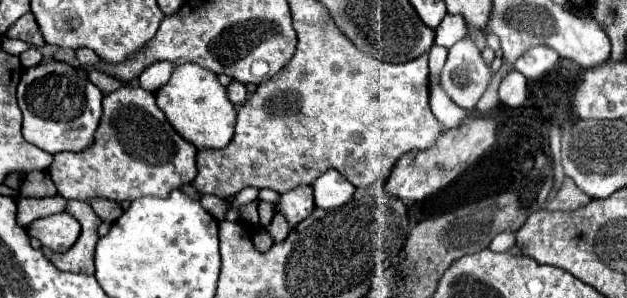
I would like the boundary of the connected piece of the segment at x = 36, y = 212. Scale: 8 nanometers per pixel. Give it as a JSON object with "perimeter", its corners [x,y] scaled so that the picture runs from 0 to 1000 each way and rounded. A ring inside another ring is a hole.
{"perimeter":[[[85,658],[75,671],[43,671],[30,664],[27,671],[27,752],[43,765],[49,745],[69,725],[81,725],[91,711],[104,705],[104,671],[97,658]]]}

